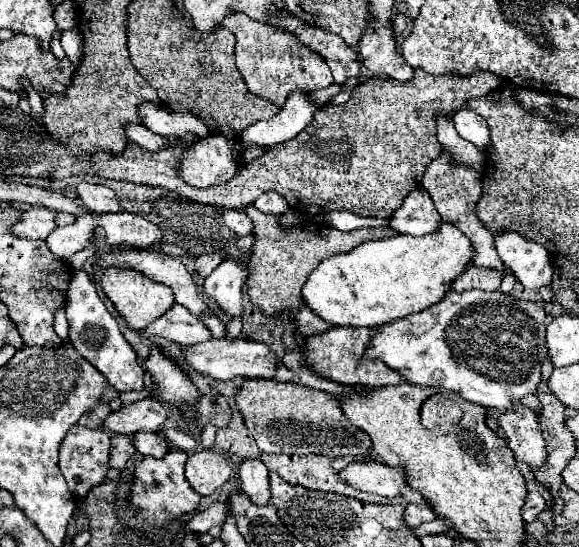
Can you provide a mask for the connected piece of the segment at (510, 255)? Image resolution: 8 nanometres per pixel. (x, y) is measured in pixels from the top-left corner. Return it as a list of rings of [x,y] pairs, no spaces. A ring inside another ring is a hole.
[[[507,231],[495,237],[495,247],[499,251],[501,261],[529,289],[539,289],[545,285],[545,279],[551,279],[553,267],[549,253],[543,245],[525,239],[515,231]],[[537,281],[541,283],[535,285]]]

